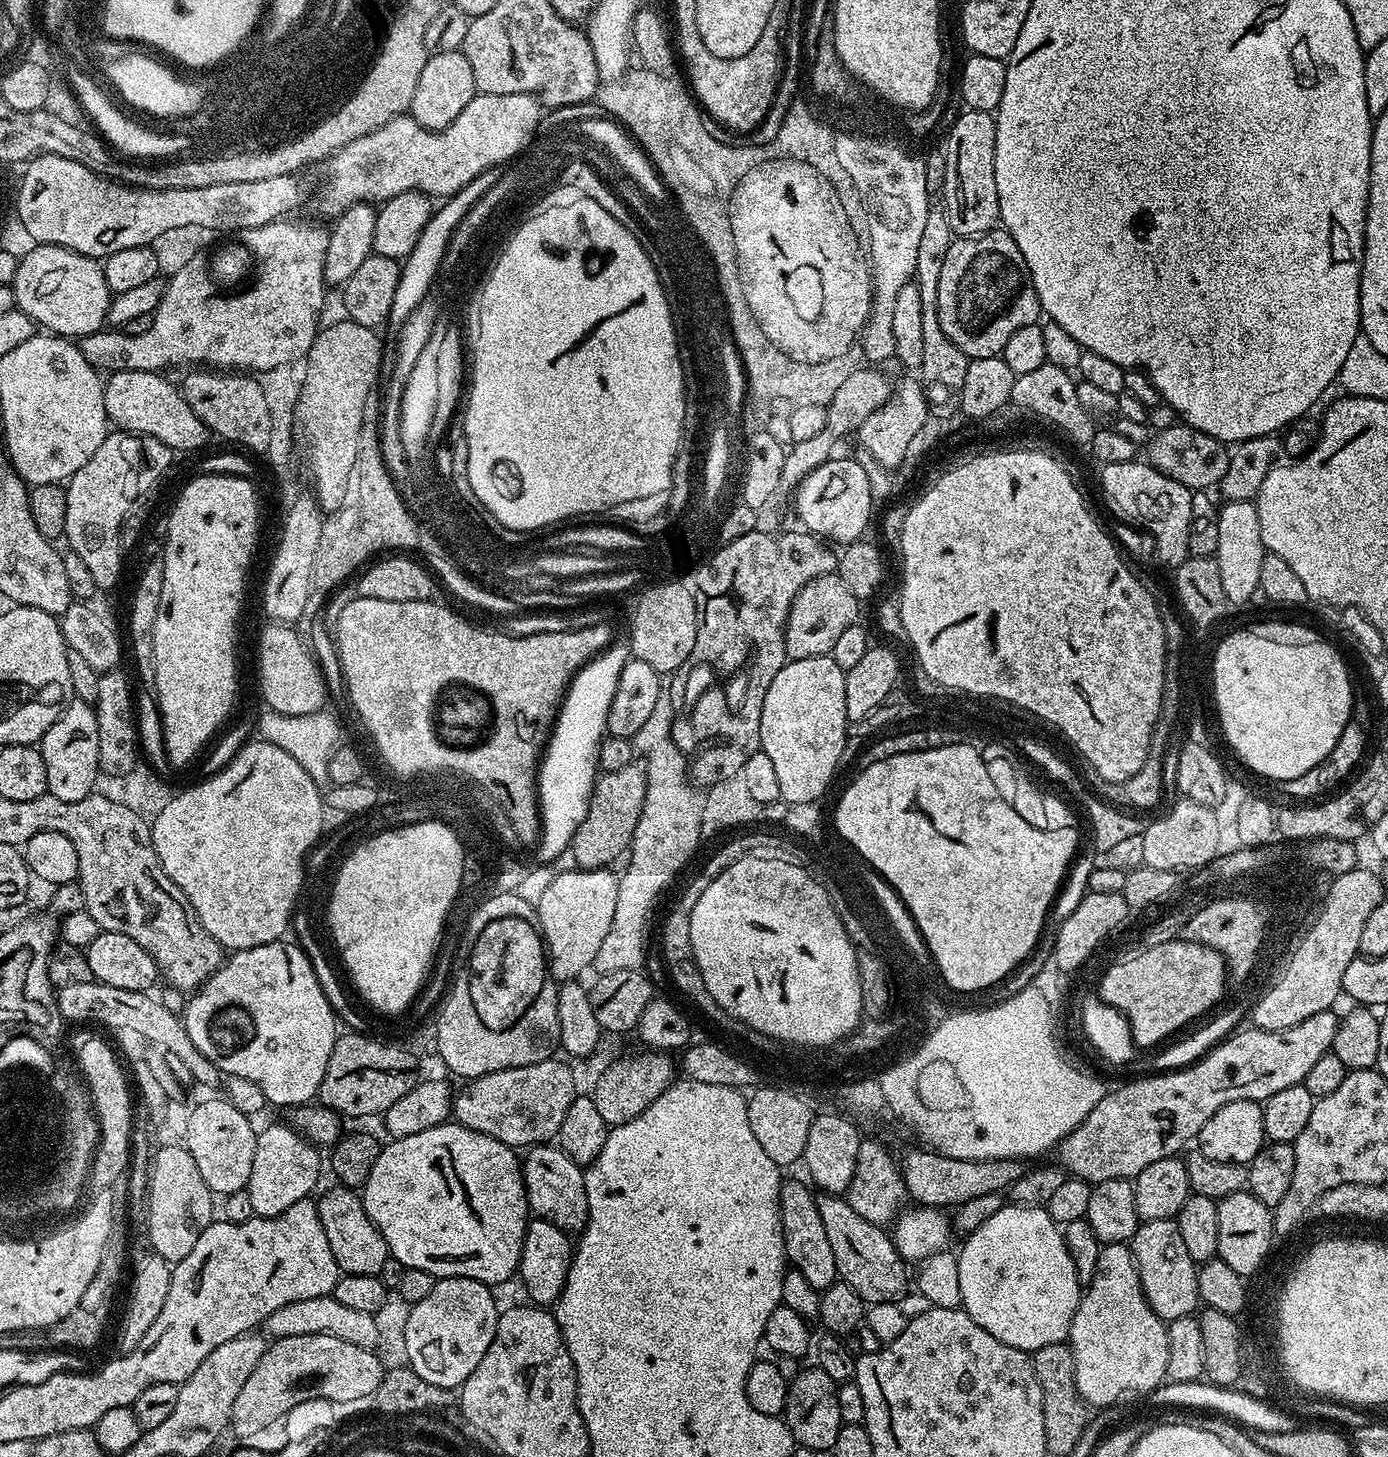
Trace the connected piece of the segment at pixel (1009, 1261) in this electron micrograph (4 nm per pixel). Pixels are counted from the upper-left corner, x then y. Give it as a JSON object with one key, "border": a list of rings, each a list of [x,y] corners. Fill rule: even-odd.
{"border":[[[1015,1202],[1005,1203],[1004,1208],[998,1210],[990,1218],[986,1218],[972,1233],[965,1235],[962,1242],[964,1242],[964,1245],[961,1246],[960,1252],[958,1251],[956,1256],[956,1261],[958,1262],[958,1282],[962,1289],[960,1302],[964,1312],[970,1314],[970,1318],[974,1318],[974,1322],[978,1322],[978,1326],[982,1326],[982,1330],[987,1330],[990,1334],[994,1334],[994,1338],[998,1338],[998,1342],[1006,1342],[1006,1346],[1014,1346],[1018,1350],[1029,1354],[1042,1350],[1042,1346],[1054,1346],[1067,1341],[1072,1329],[1072,1323],[1074,1322],[1074,1314],[1080,1305],[1082,1281],[1078,1278],[1078,1270],[1074,1270],[1074,1258],[1070,1258],[1070,1250],[1064,1241],[1061,1225],[1053,1222],[1047,1207],[1031,1208],[1025,1204]]]}

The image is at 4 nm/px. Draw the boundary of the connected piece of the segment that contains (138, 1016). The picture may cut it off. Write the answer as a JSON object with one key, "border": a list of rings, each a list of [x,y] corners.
{"border":[[[98,980],[90,982],[78,982],[74,986],[62,986],[55,989],[56,1008],[61,1017],[68,1020],[89,1020],[90,1023],[105,1024],[113,1028],[117,1033],[122,1030],[134,1031],[140,1034],[149,1045],[157,1044],[164,1048],[167,1054],[175,1054],[177,1058],[190,1070],[190,1078],[197,1085],[205,1084],[212,1088],[221,1083],[222,1073],[210,1062],[208,1058],[190,1042],[190,1036],[186,1034],[184,1021],[176,1016],[160,1000],[155,1000],[148,992],[135,992],[134,990],[118,990],[118,986],[106,986]]]}

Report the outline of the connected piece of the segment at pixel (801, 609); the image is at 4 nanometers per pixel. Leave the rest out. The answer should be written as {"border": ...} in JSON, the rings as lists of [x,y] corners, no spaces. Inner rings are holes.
{"border":[[[828,573],[812,579],[795,596],[784,631],[785,655],[789,659],[829,655],[839,635],[847,626],[857,623],[860,601],[850,593],[839,573]]]}

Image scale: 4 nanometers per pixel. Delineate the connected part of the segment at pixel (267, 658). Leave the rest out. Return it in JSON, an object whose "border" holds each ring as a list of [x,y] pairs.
{"border":[[[291,625],[284,628],[272,628],[264,634],[262,640],[262,662],[260,672],[260,692],[269,709],[278,714],[314,714],[325,707],[324,699],[328,688],[324,685],[321,665],[302,643],[300,636]]]}

